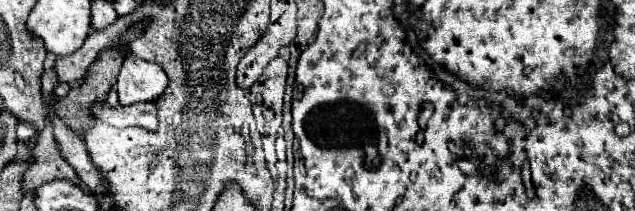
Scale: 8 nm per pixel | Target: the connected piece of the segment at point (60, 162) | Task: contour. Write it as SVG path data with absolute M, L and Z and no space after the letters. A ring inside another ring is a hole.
M48 124L48 128L44 128L40 136L36 138L34 162L30 164L28 172L24 172L22 176L22 192L28 194L36 190L38 186L52 180L70 180L72 184L80 186L80 178L60 156L54 134L52 134L52 126Z

